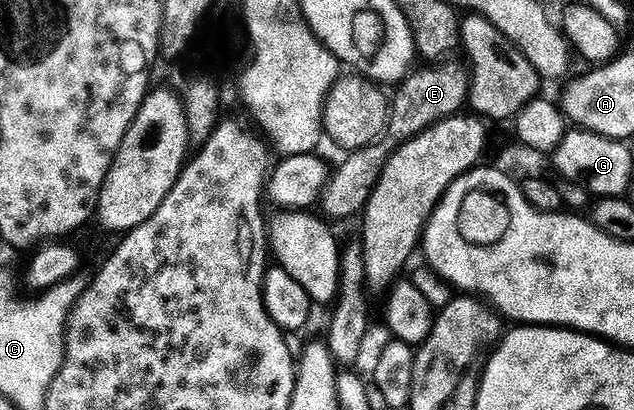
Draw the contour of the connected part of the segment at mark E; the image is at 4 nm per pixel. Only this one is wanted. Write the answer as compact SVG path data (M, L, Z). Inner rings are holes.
M448 59L424 68L413 70L405 81L399 84L396 97L391 100L389 123L384 132L374 143L366 148L353 150L346 155L340 167L333 170L320 198L321 212L327 218L344 219L355 214L361 214L371 192L378 182L387 159L406 141L422 133L428 126L434 125L444 118L459 114L469 100L470 76L463 62Z

